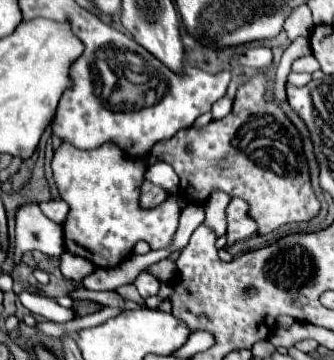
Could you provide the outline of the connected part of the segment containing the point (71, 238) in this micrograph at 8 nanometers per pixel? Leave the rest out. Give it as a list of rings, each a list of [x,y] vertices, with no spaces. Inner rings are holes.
[[[61,142],[51,168],[59,194],[69,204],[69,214],[63,222],[67,252],[87,258],[99,268],[113,268],[127,258],[139,240],[149,242],[153,250],[173,244],[181,208],[173,194],[155,208],[139,208],[139,188],[145,172],[141,160],[123,156],[113,144],[103,144],[103,148],[95,150],[79,150],[73,144]]]

